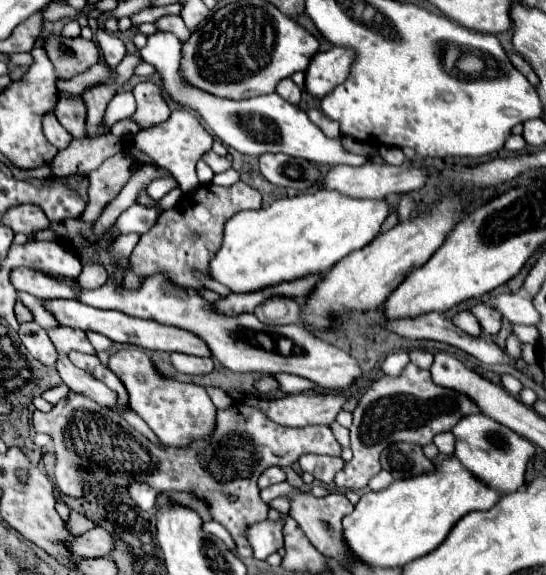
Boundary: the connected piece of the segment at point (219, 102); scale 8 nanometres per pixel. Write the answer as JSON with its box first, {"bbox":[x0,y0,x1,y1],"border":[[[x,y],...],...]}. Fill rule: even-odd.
{"bbox":[141,32,365,166],"border":[[[155,32],[155,34],[147,36],[147,44],[141,48],[141,58],[147,64],[155,66],[155,72],[161,76],[163,90],[169,94],[169,98],[181,106],[195,110],[223,144],[227,144],[247,156],[259,156],[265,152],[283,152],[283,154],[291,154],[291,156],[305,158],[309,162],[315,162],[317,166],[337,166],[337,164],[361,166],[365,162],[363,156],[345,152],[339,138],[333,138],[333,140],[327,138],[307,118],[307,114],[303,110],[289,104],[279,94],[255,96],[255,98],[247,98],[247,100],[231,100],[231,98],[211,96],[209,92],[203,92],[201,88],[187,84],[183,78],[183,72],[181,72],[181,60],[183,60],[181,46],[183,46],[183,42],[175,34]]]}

